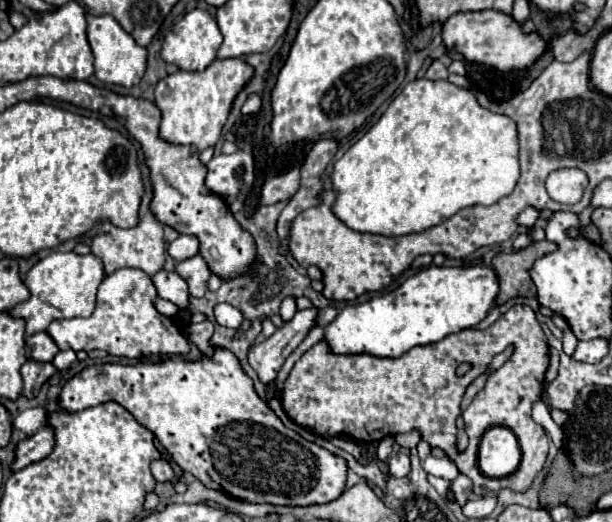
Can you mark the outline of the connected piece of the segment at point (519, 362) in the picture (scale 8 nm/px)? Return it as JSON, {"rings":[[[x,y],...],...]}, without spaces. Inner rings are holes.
{"rings":[[[517,304],[485,330],[461,330],[445,336],[437,344],[415,346],[399,358],[333,354],[329,344],[319,340],[295,362],[289,378],[285,380],[283,408],[295,424],[309,428],[323,438],[347,434],[359,442],[379,442],[385,436],[417,430],[429,446],[445,450],[459,472],[473,480],[473,492],[477,496],[487,496],[489,492],[499,492],[503,488],[525,492],[531,488],[549,452],[547,432],[531,418],[533,402],[541,400],[543,396],[547,366],[549,344],[541,324],[529,306]],[[509,344],[515,344],[513,356],[487,376],[485,388],[475,396],[465,412],[469,446],[465,452],[459,452],[455,420],[461,412],[465,388],[479,374],[485,374],[493,356],[503,352]],[[465,362],[471,364],[471,370],[465,376],[457,376],[457,366]],[[489,426],[505,426],[513,430],[523,450],[523,462],[519,464],[517,472],[499,480],[483,476],[475,466],[475,448]]]}

